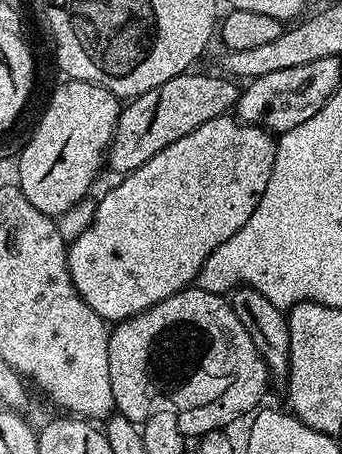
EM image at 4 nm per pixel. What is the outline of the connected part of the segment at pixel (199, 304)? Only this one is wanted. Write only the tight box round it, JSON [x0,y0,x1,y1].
[108,284,270,436]

